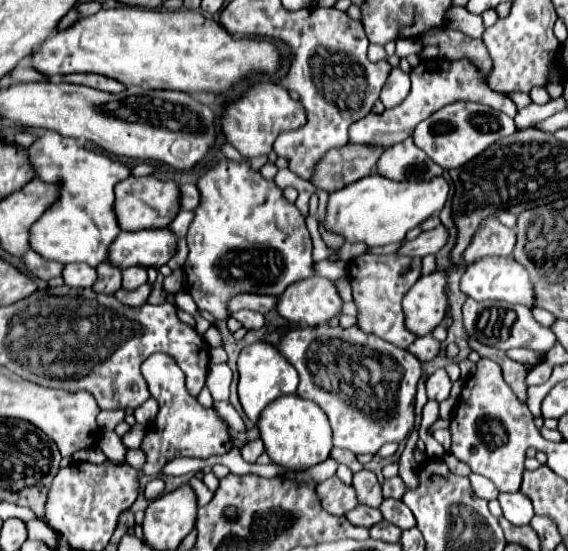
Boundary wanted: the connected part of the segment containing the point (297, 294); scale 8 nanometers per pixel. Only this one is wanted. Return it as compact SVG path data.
M307 277L291 283L277 297L277 313L295 325L325 325L339 315L341 297L333 281L323 277Z

